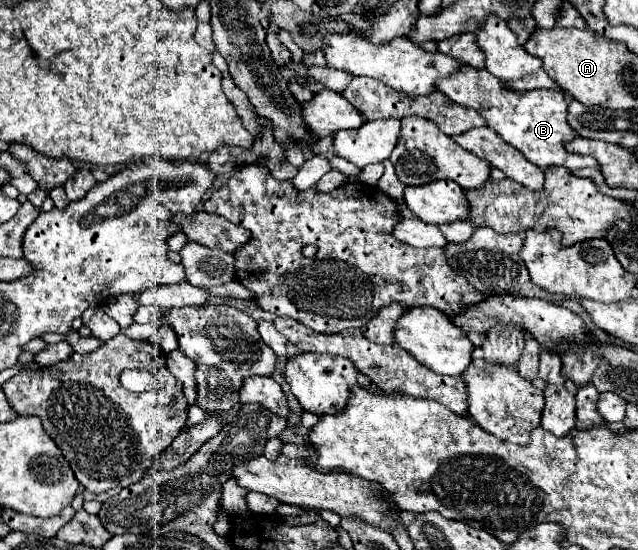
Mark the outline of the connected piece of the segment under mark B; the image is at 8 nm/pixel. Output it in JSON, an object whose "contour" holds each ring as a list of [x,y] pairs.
{"contour":[[[467,65],[461,67],[455,75],[439,79],[439,83],[435,83],[435,89],[453,99],[455,103],[479,111],[479,115],[487,121],[489,129],[493,129],[503,141],[519,149],[527,161],[541,169],[547,169],[551,165],[561,165],[565,169],[599,167],[593,157],[567,153],[563,149],[563,141],[575,139],[577,133],[567,123],[567,99],[557,89],[511,91],[487,69],[473,69]]]}

